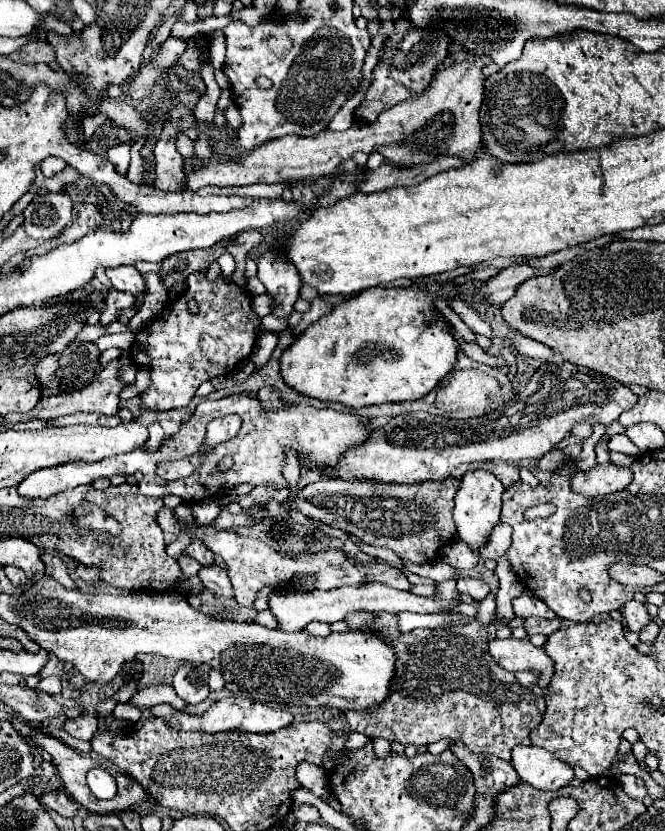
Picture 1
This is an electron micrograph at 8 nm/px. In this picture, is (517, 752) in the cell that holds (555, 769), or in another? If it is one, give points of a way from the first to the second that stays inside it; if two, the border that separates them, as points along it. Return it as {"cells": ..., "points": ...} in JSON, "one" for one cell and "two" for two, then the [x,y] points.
{"cells":"one","points":[[530,763]]}

